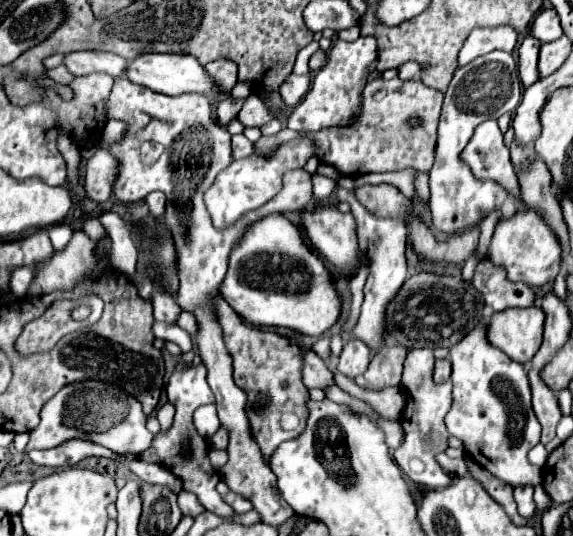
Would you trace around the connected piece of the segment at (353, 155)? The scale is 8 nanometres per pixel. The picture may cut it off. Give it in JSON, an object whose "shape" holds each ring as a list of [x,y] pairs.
{"shape":[[[370,80],[364,88],[360,122],[346,128],[324,128],[316,132],[318,158],[344,176],[416,168],[430,172],[436,148],[436,128],[444,94],[420,80]]]}

